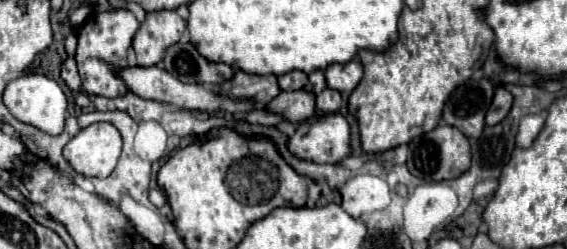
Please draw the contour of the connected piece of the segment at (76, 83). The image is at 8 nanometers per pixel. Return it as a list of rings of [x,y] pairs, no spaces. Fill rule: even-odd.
[[[75,58],[65,60],[65,64],[61,66],[61,78],[65,80],[65,84],[69,86],[71,92],[81,92],[81,78],[79,78],[79,72],[77,72]]]

